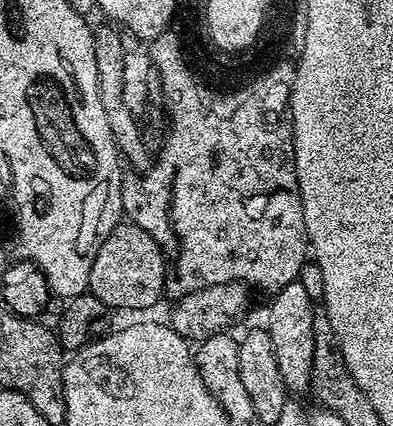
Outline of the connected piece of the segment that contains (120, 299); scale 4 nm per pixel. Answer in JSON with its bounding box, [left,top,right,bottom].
[89,221,168,311]

